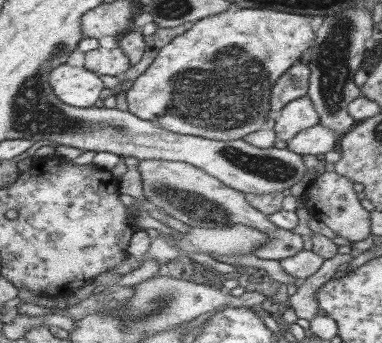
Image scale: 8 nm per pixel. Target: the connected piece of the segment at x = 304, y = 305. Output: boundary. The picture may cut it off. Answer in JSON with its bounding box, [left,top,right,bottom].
[289,254,349,320]

